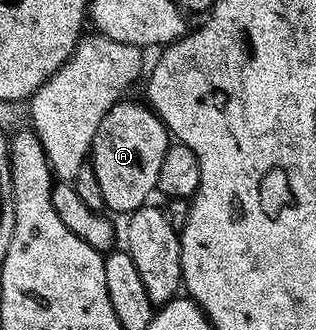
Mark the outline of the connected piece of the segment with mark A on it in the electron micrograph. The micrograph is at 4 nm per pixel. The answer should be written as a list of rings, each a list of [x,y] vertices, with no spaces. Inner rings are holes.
[[[119,100],[100,120],[100,128],[96,128],[94,142],[90,146],[89,165],[94,167],[96,180],[100,183],[100,192],[104,196],[106,210],[129,216],[140,207],[151,201],[150,193],[153,195],[158,188],[158,177],[160,176],[160,163],[164,161],[164,152],[172,145],[172,135],[164,123],[158,119],[158,115],[150,109],[149,105],[138,102],[126,102]]]

